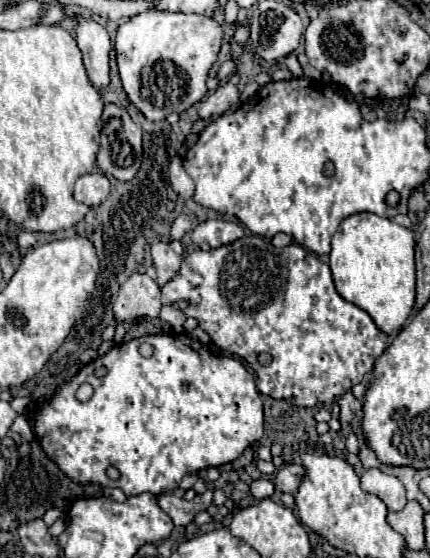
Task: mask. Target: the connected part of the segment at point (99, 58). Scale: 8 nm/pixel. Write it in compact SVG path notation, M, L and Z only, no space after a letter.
M75 18L77 22L77 44L83 52L83 64L89 76L89 82L97 88L103 90L109 86L109 50L111 50L111 40L107 30L85 18Z

